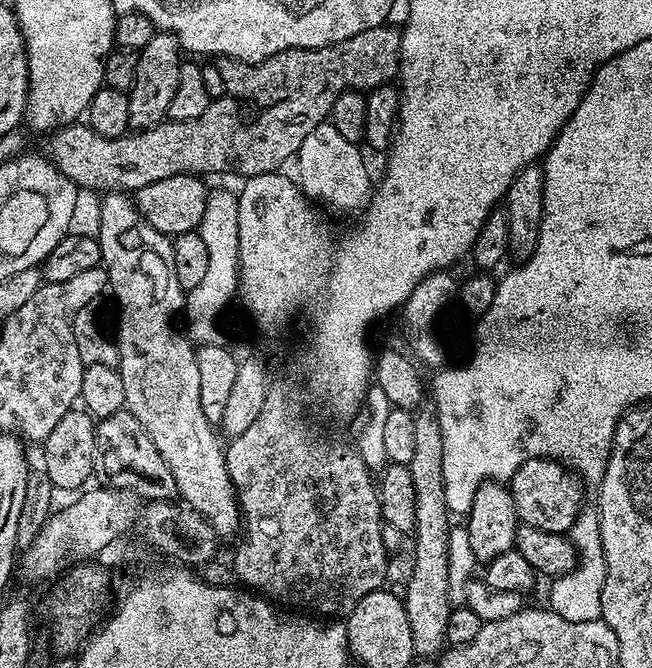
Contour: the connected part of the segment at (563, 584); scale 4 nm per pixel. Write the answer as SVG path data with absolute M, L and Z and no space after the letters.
M592 510L581 511L574 522L570 539L576 547L577 566L574 571L551 581L552 589L548 592L547 607L566 622L590 622L600 619L602 614L602 586L606 586L606 558L602 550L600 533L600 513Z

